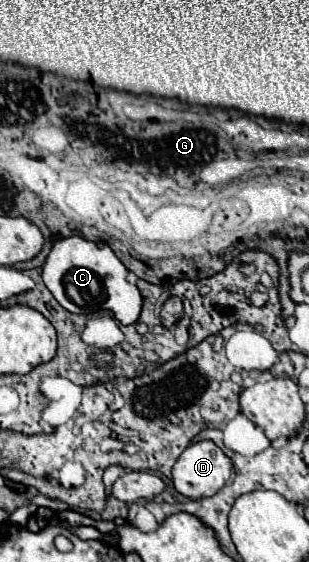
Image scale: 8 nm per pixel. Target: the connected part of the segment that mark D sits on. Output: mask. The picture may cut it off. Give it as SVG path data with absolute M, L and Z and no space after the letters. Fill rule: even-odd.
M191 444L173 466L175 490L191 500L217 494L231 478L231 460L213 444Z

